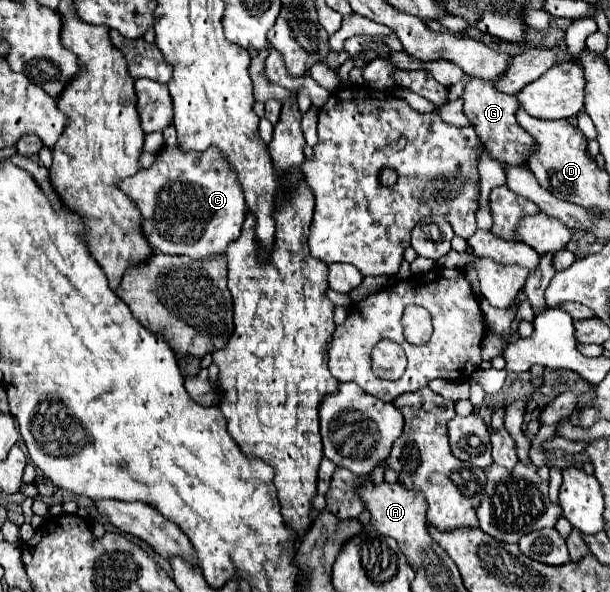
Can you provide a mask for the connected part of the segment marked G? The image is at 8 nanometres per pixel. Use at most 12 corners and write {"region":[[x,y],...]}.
{"region":[[472,79],[464,115],[492,159],[526,165],[534,139],[518,101]]}

